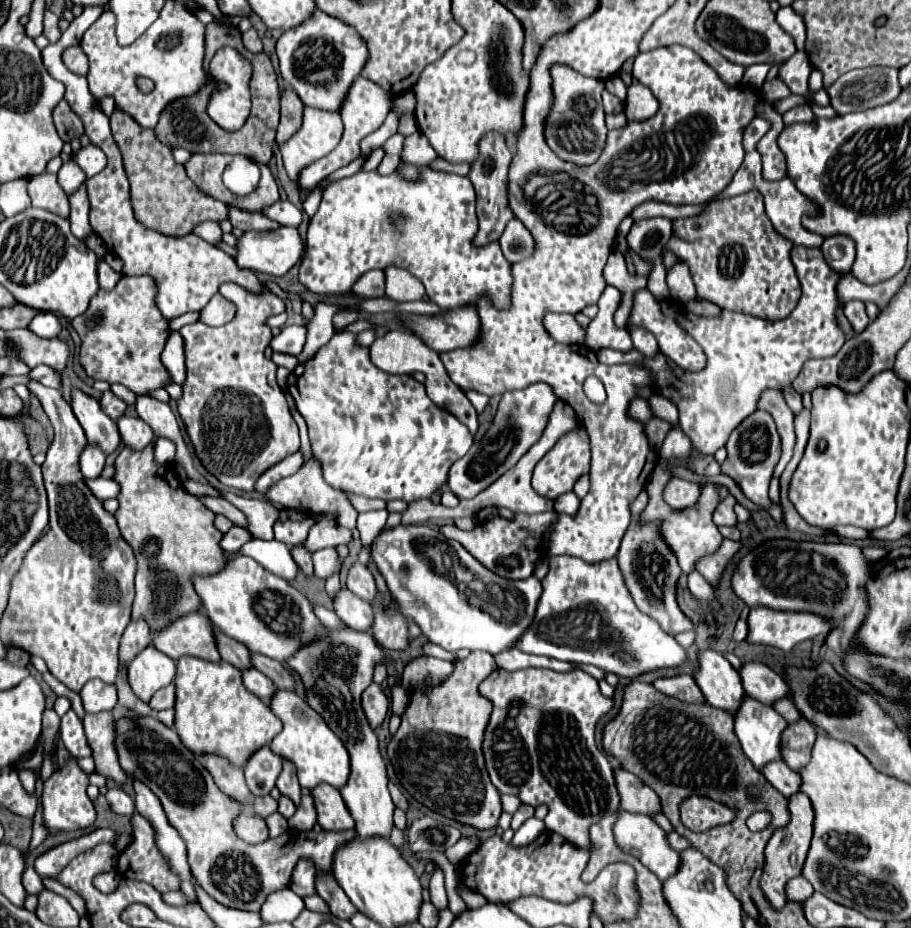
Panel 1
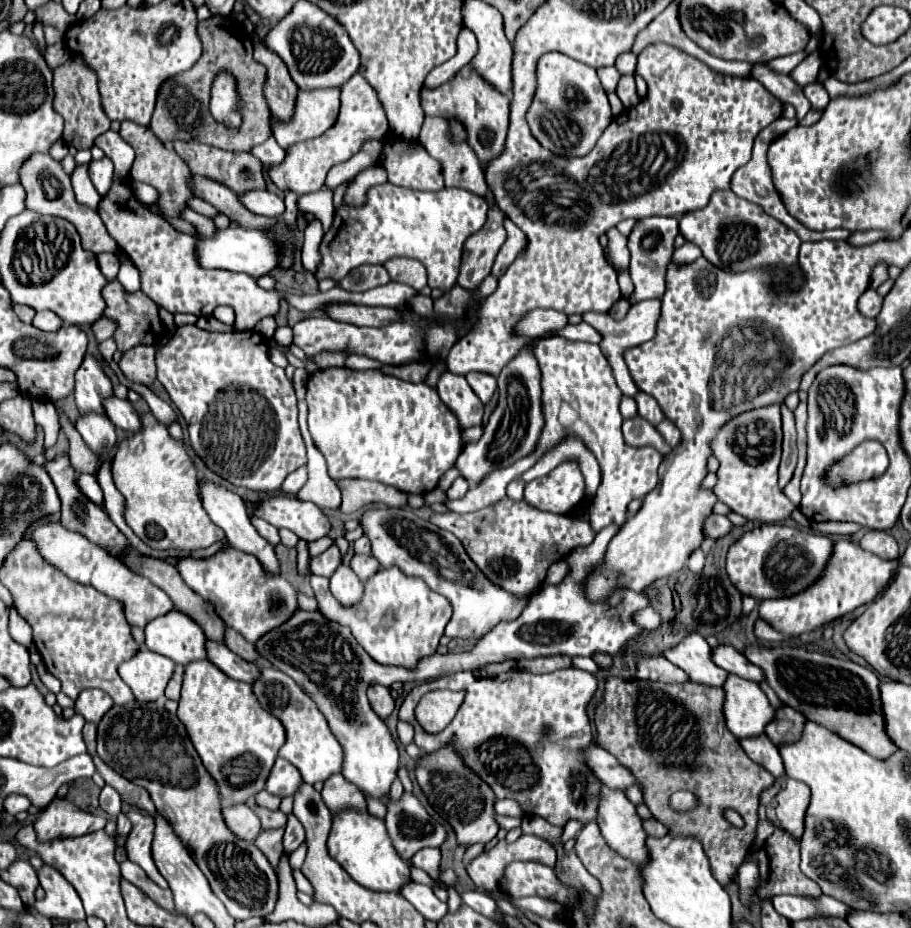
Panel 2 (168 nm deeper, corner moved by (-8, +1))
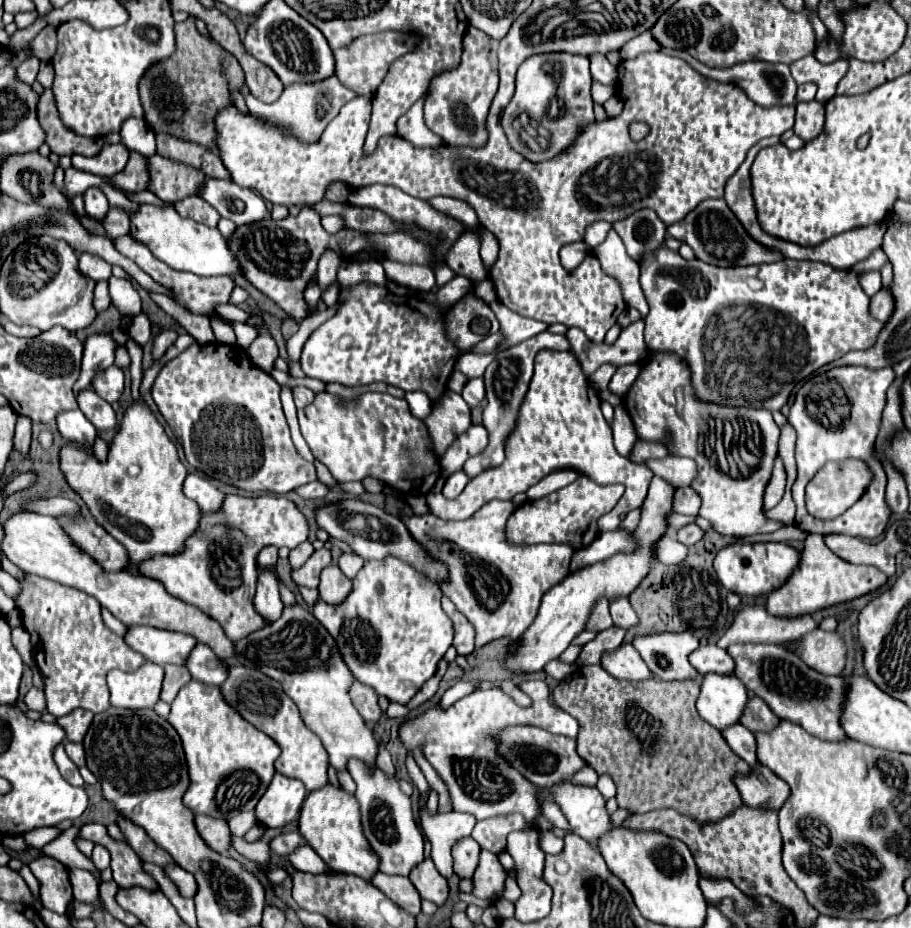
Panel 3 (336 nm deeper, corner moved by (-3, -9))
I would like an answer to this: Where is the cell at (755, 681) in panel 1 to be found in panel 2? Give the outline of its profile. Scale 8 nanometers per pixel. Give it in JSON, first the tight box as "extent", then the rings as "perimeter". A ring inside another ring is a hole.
{"extent":[712,644,762,682],"perimeter":[[[720,644],[716,648],[712,648],[712,662],[716,662],[716,666],[720,666],[722,670],[754,680],[754,682],[762,682],[762,670],[758,666],[752,666],[742,652],[738,652],[734,646],[728,644]]]}

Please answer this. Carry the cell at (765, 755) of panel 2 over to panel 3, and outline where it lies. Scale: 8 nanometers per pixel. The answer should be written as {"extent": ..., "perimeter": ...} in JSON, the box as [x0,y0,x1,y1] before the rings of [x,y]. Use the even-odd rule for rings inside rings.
{"extent":[723,724,757,768],"perimeter":[[[735,724],[735,726],[727,728],[727,730],[723,730],[723,738],[731,746],[731,750],[739,758],[743,758],[751,768],[757,764],[757,744],[755,744],[755,736],[743,724]]]}

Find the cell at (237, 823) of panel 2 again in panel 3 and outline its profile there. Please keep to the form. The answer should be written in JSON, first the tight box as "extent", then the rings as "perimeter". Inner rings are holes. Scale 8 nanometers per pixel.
{"extent":[195,814,231,852],"perimeter":[[[197,814],[195,826],[201,834],[201,838],[211,846],[215,852],[227,852],[231,848],[231,830],[227,820],[217,820],[211,816]]]}

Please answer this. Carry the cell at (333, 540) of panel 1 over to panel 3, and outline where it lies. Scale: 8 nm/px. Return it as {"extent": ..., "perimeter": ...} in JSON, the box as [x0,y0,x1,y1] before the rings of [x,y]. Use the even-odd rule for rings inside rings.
{"extent":[139,494,307,642],"perimeter":[[[273,494],[257,498],[227,496],[221,514],[201,518],[201,526],[197,534],[187,540],[185,552],[177,556],[149,558],[139,564],[139,572],[163,582],[171,596],[203,610],[207,616],[211,616],[225,628],[229,640],[239,642],[247,638],[251,632],[269,626],[269,622],[265,622],[253,606],[257,580],[257,552],[268,545],[295,548],[301,542],[305,542],[307,536],[307,518],[289,498]]]}

